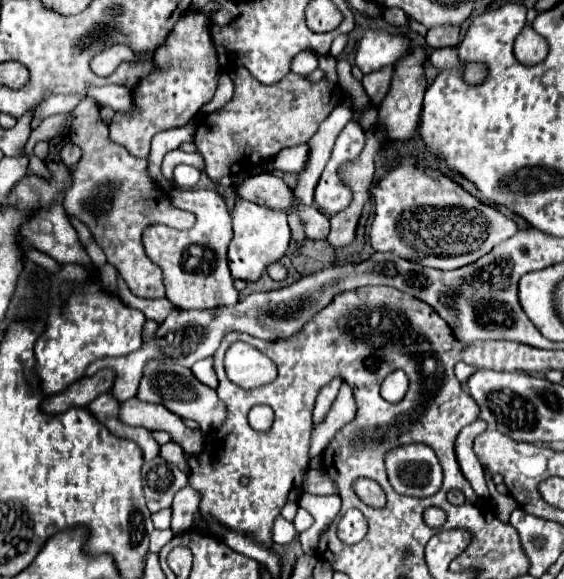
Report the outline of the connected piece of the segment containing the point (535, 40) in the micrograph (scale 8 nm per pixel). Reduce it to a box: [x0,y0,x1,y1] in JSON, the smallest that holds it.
[514,26,547,64]

